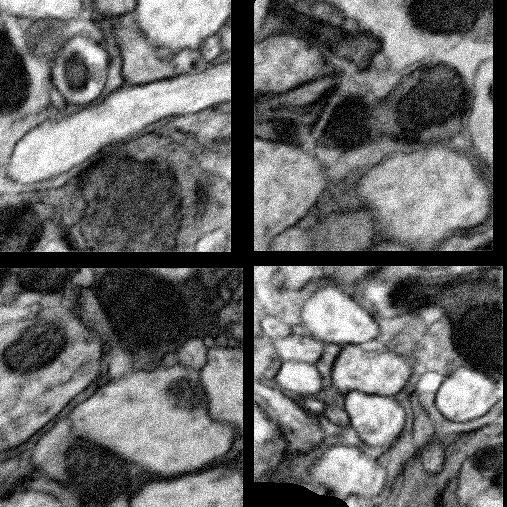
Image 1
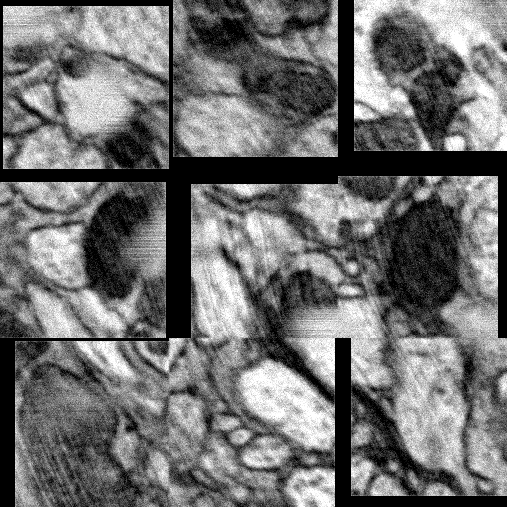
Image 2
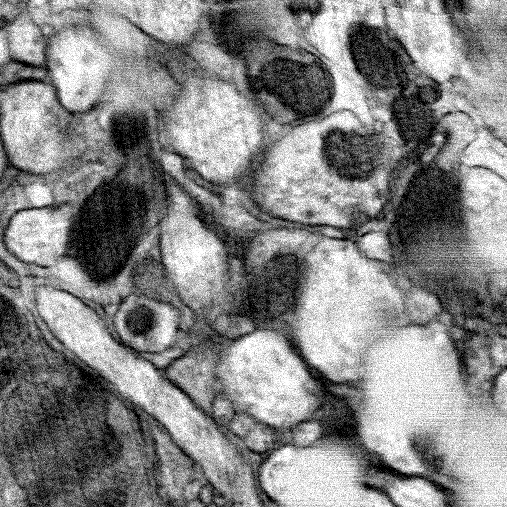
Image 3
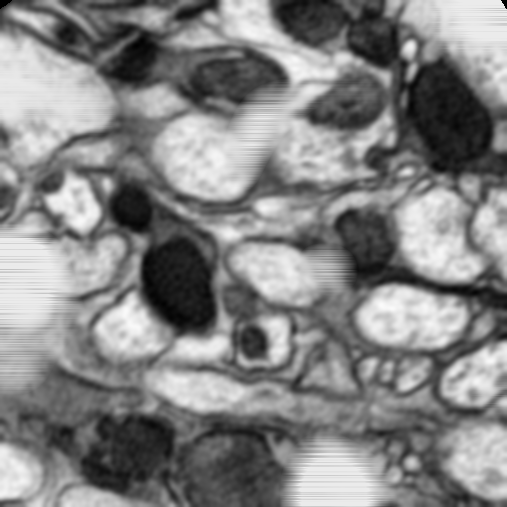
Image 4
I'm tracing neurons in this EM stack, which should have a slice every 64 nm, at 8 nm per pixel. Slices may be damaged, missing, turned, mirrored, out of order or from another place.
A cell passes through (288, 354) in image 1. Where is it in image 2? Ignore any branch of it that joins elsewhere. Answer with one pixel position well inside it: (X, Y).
(42, 98)

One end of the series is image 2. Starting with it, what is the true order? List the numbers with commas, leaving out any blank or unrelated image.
2, 4, 3, 1

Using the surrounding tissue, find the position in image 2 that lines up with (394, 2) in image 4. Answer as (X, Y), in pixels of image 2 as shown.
(468, 87)

